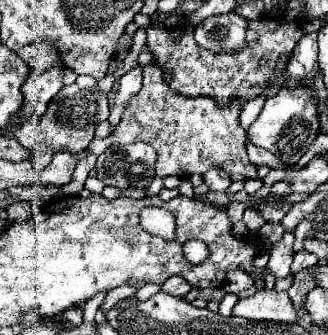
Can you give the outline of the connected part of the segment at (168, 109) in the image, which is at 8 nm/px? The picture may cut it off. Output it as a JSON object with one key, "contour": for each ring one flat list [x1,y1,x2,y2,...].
{"contour":[[148,64,143,68,142,88,128,102,114,132,110,132,106,138,92,140,92,144,88,146,90,156,78,162,72,180,64,184,62,192,66,196,78,196,84,190,84,182,88,178,88,172,94,168,96,158,112,144,124,142,148,142,154,146,158,154,156,176,204,174,210,166,220,166,228,174,242,174,250,160,246,154,246,130,238,122,240,110,242,104,238,102,220,108,212,98,188,98,178,94,166,86,162,69]]}

